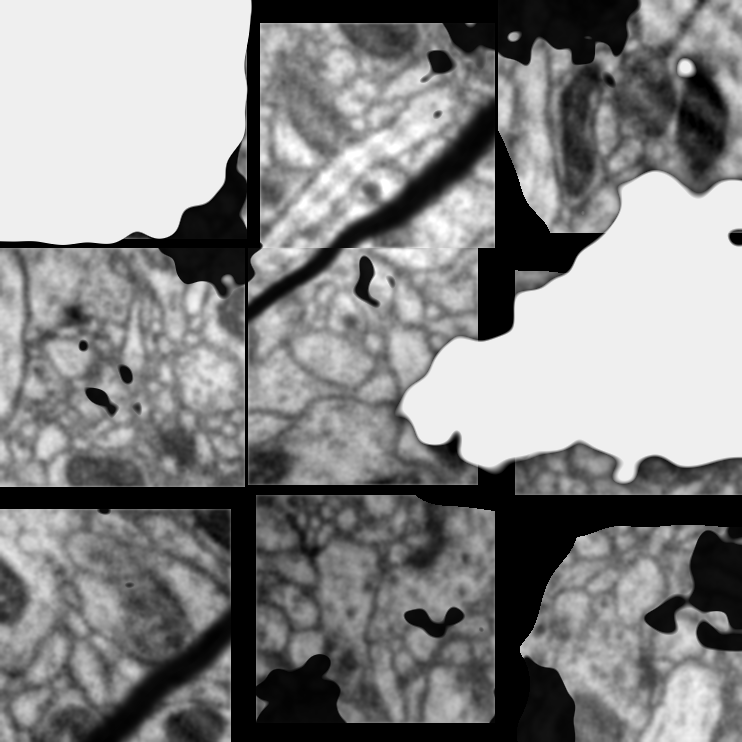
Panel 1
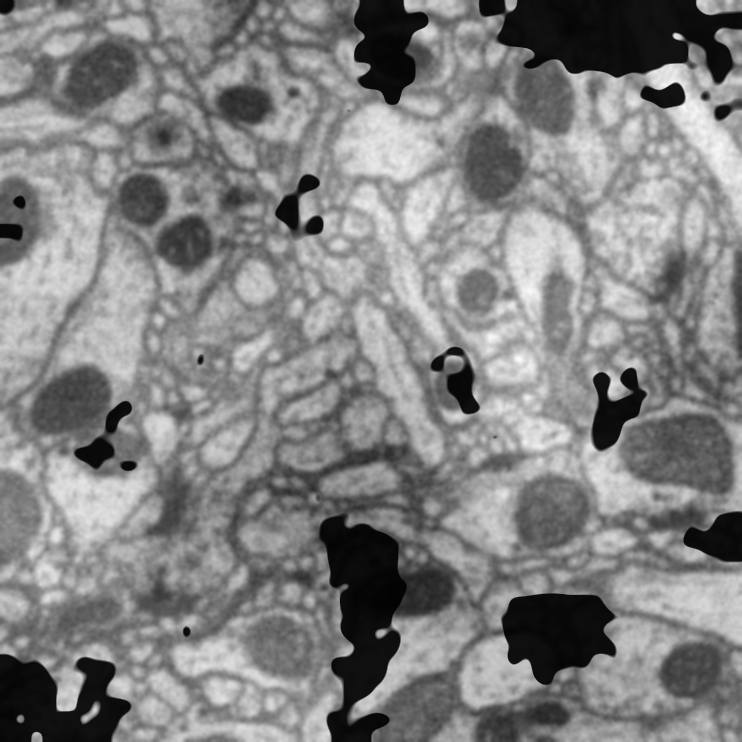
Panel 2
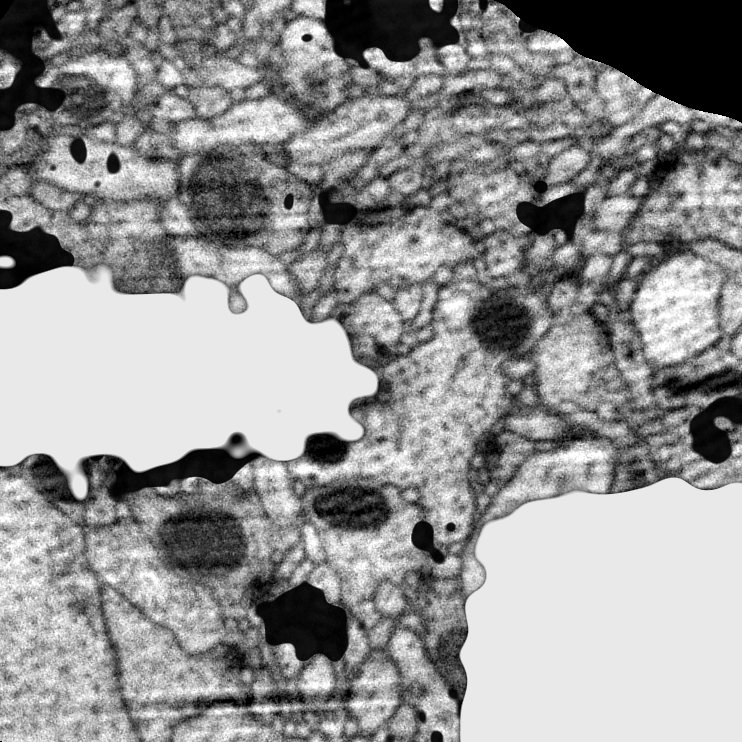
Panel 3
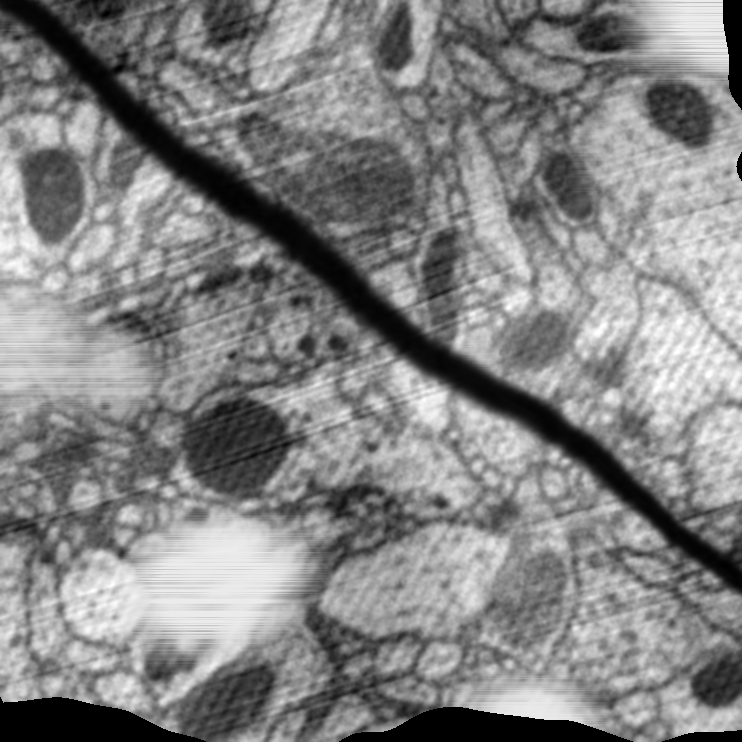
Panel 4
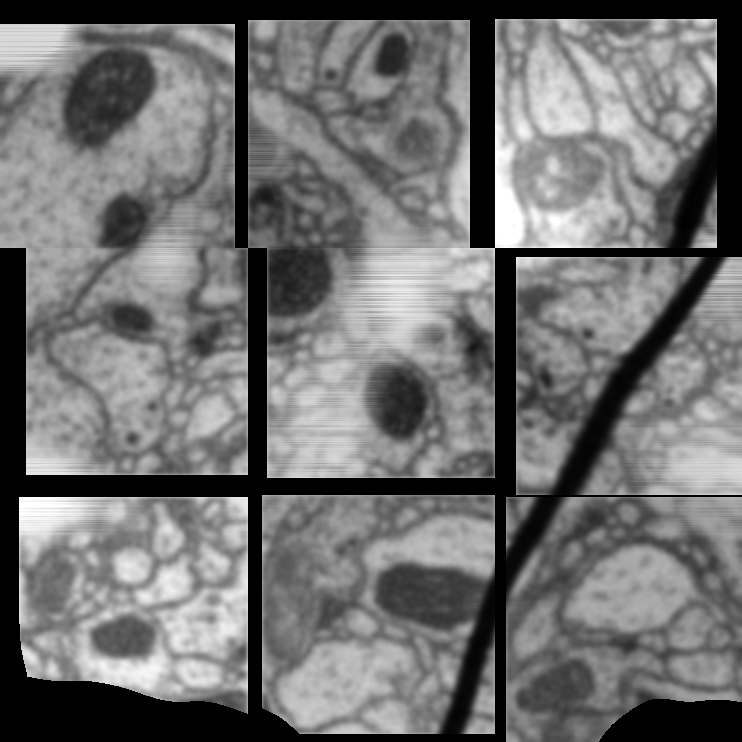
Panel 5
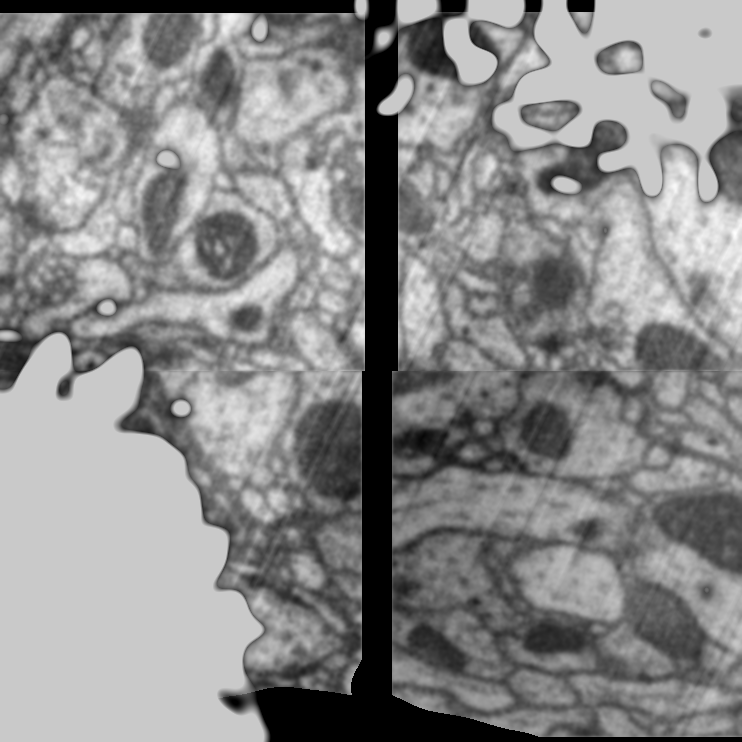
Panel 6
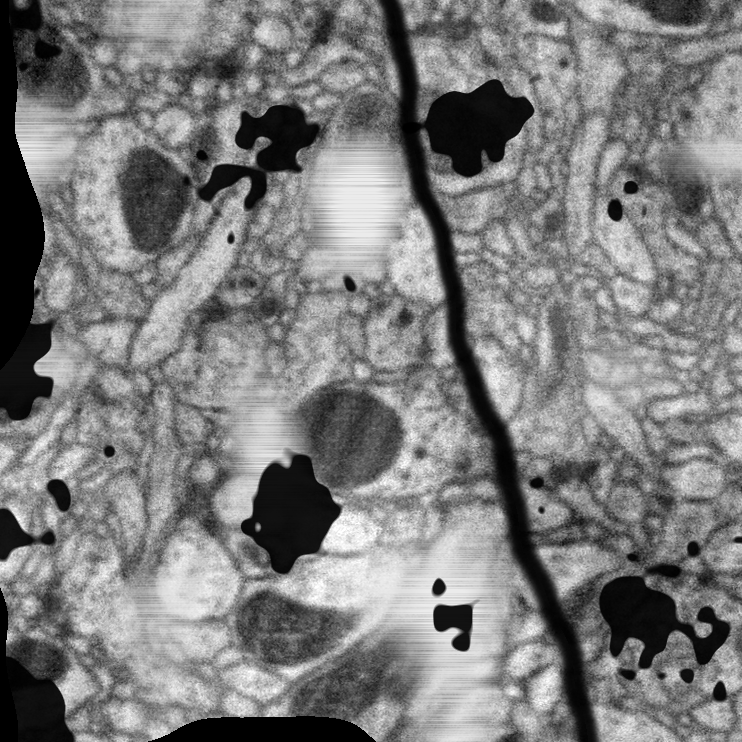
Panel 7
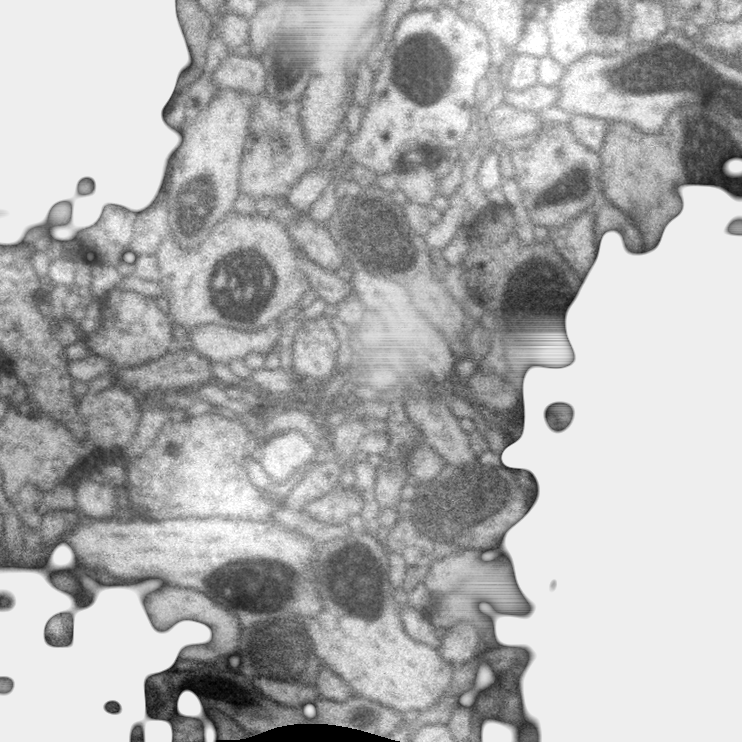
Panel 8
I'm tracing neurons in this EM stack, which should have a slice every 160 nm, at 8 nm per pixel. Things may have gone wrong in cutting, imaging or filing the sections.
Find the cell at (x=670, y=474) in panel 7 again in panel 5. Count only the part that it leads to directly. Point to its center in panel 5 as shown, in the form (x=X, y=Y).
(x=212, y=411)

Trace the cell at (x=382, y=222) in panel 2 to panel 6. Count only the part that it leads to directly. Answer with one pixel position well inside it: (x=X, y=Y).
(x=244, y=315)

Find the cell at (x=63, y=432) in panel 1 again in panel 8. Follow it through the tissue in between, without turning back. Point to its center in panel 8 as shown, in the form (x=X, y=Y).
(x=343, y=503)

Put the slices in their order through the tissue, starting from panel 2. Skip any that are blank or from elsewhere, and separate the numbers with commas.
2, 6, 8, 1, 5, 3, 4, 7

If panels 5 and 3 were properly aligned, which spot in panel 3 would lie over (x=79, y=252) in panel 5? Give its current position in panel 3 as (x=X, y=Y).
(x=110, y=716)

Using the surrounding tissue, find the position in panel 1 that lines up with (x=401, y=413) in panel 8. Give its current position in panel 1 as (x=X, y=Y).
(x=412, y=28)

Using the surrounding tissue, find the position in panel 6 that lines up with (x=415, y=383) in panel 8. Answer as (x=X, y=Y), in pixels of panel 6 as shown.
(x=428, y=364)

